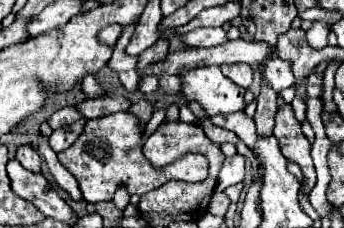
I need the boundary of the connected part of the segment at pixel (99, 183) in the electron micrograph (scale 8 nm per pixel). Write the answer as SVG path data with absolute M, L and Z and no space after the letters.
M127 111L111 113L99 119L89 119L77 141L69 149L59 153L61 165L77 179L83 199L87 203L111 201L115 189L121 183L127 187L129 195L143 195L171 179L203 181L207 177L207 159L203 155L185 155L165 169L153 169L141 153L141 133L143 127L139 125L139 119L135 115Z

